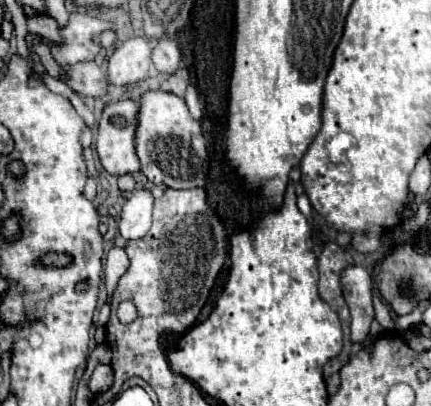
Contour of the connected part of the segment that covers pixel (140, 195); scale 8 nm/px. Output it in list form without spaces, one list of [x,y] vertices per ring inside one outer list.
[[[136,189],[124,203],[120,215],[120,235],[126,241],[142,239],[152,225],[152,203],[154,197],[148,189]]]

